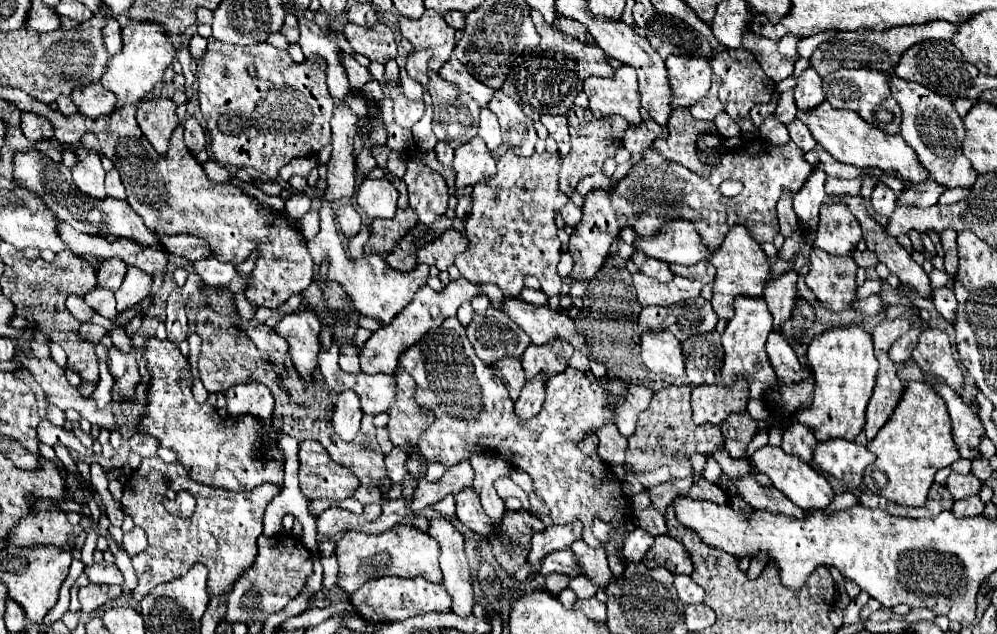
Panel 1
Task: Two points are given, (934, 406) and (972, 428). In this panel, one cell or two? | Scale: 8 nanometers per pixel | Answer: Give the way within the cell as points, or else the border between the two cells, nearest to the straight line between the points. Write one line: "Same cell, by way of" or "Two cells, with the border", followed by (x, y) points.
Two cells, with the border (932, 385), (947, 405), (952, 422), (952, 435), (960, 457)

